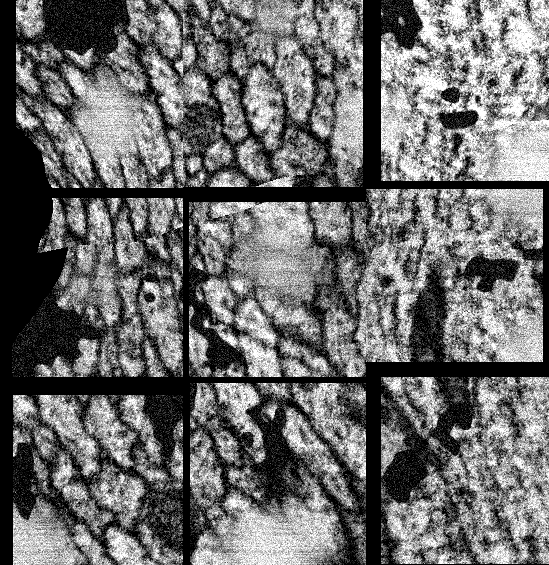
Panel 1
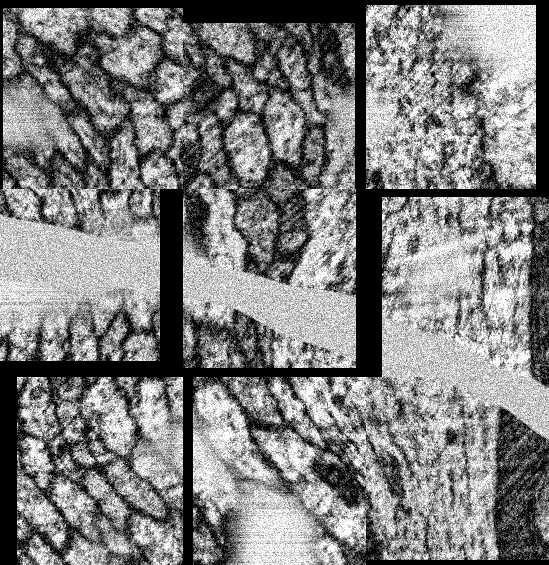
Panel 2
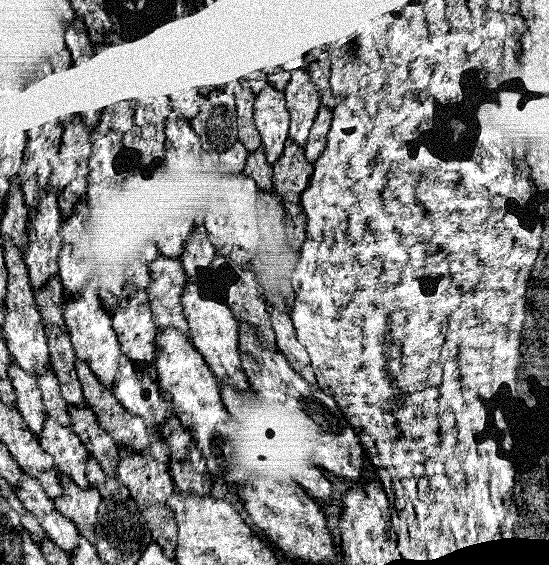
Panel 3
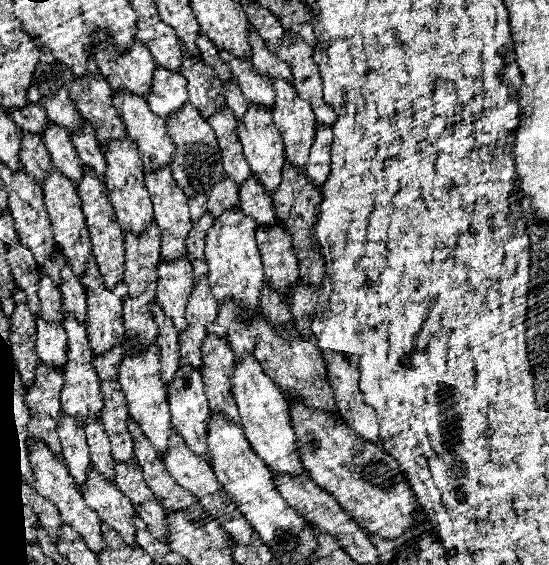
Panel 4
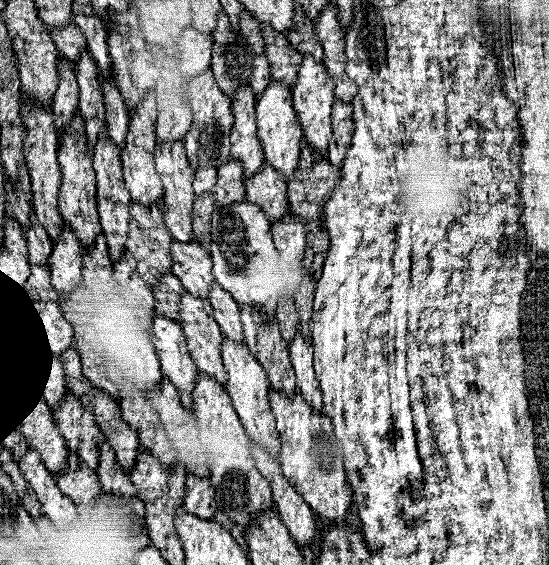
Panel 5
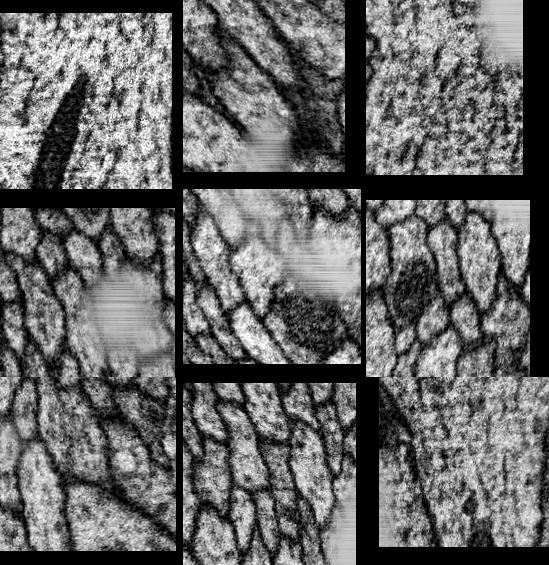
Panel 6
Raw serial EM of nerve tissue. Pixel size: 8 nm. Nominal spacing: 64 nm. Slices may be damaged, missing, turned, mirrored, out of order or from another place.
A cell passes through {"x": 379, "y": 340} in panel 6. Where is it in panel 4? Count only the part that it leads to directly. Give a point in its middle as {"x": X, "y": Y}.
{"x": 171, "y": 213}

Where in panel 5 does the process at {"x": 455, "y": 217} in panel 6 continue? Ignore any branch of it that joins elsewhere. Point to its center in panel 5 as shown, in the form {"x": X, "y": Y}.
{"x": 260, "y": 80}

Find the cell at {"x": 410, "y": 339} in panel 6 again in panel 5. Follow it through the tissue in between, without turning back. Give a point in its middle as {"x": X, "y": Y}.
{"x": 206, "y": 179}

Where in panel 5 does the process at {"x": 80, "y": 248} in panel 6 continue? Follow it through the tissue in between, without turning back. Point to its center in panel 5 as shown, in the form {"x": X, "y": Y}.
{"x": 91, "y": 104}

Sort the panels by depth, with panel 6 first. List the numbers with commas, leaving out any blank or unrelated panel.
6, 1, 4, 3, 2, 5

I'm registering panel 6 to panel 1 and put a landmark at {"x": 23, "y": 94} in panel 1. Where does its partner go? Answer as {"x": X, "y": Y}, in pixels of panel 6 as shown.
{"x": 21, "y": 270}

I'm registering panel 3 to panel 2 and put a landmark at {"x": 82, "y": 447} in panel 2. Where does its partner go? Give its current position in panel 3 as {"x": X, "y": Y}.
{"x": 76, "y": 389}

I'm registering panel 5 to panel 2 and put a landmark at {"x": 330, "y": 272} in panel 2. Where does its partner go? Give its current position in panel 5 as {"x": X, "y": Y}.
{"x": 352, "y": 284}

